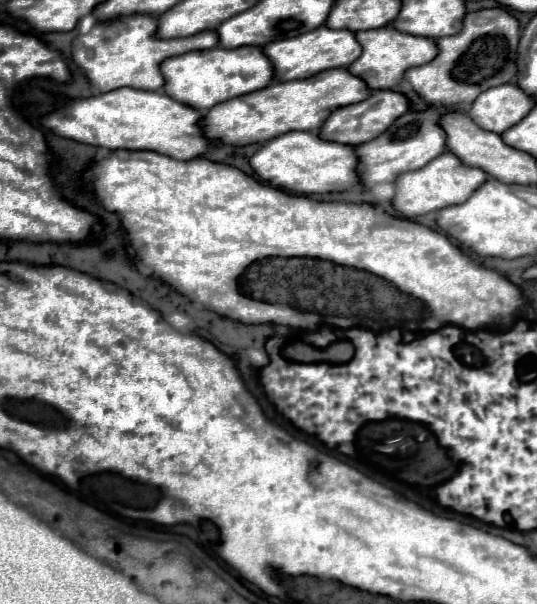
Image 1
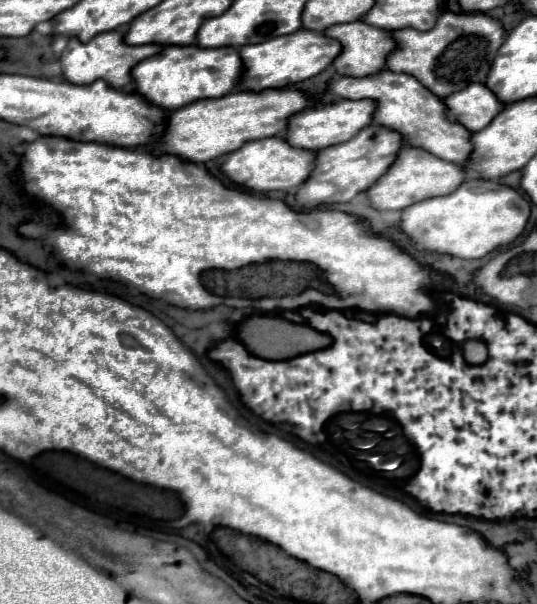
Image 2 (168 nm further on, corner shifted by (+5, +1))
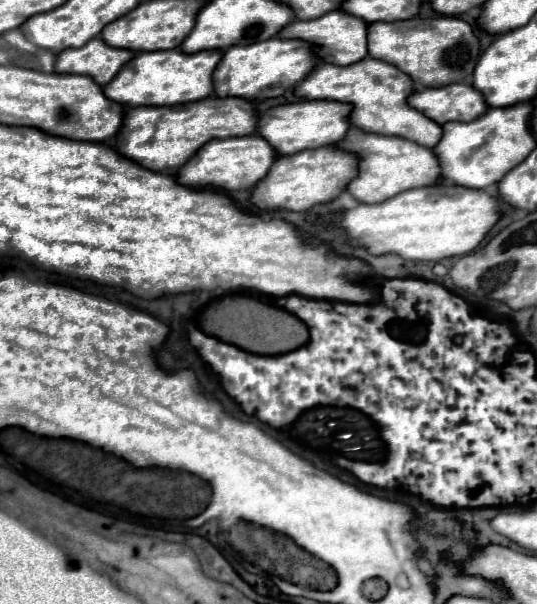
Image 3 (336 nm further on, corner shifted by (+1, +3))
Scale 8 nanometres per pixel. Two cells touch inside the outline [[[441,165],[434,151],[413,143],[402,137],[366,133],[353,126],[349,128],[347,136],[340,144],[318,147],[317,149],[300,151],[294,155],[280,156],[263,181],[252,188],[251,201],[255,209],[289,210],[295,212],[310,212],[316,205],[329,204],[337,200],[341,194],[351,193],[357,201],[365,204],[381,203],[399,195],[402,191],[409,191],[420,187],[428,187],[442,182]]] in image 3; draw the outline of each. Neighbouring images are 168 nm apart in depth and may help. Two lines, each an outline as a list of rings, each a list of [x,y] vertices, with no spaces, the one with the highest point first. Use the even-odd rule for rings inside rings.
[[[351,126],[339,145],[359,155],[359,175],[349,183],[346,192],[351,193],[360,203],[381,203],[394,195],[399,195],[402,191],[442,182],[441,165],[434,151],[409,139],[366,133]]]
[[[340,145],[300,151],[294,155],[280,156],[263,181],[252,188],[251,201],[255,209],[310,212],[316,205],[329,204],[346,193],[347,186],[359,175],[360,159],[352,151]]]

